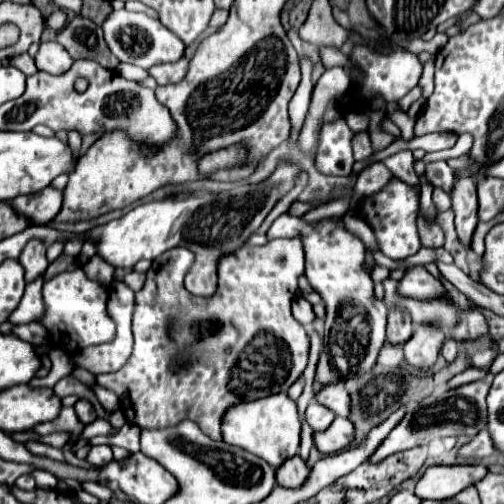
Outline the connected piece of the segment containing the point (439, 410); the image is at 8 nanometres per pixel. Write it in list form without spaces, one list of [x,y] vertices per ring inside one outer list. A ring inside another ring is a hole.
[[[481,379],[481,381],[473,381],[467,385],[443,391],[443,393],[433,393],[433,395],[425,397],[421,403],[409,405],[407,413],[403,415],[403,421],[399,421],[399,425],[395,425],[395,429],[385,437],[383,445],[379,445],[379,449],[375,449],[375,453],[369,457],[367,463],[375,465],[375,463],[383,461],[385,457],[389,457],[391,453],[421,447],[421,445],[429,443],[431,439],[437,439],[437,437],[449,437],[449,435],[473,437],[475,433],[479,433],[487,425],[485,397],[487,397],[489,387],[491,387],[491,381]]]

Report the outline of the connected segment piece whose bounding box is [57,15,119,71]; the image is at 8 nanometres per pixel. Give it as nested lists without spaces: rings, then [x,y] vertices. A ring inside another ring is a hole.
[[[77,15],[73,21],[69,21],[63,27],[63,31],[59,31],[57,41],[69,51],[69,55],[75,61],[91,59],[111,71],[115,71],[119,67],[117,57],[111,53],[107,41],[103,37],[103,29],[81,15]]]

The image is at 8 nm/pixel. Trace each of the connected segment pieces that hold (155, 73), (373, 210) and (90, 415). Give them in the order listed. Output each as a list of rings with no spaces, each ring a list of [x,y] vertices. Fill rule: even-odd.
[[[181,57],[175,63],[167,63],[167,65],[157,65],[153,69],[149,69],[149,75],[155,77],[155,81],[159,85],[167,85],[167,83],[179,83],[183,81],[183,75],[187,75],[187,65],[189,65],[189,57]]]
[[[391,177],[389,183],[379,189],[377,193],[365,195],[357,203],[359,217],[373,229],[379,251],[391,259],[405,259],[419,251],[421,241],[417,233],[417,215],[419,215],[419,199],[421,199],[421,185],[409,185],[399,177]]]
[[[79,399],[75,403],[75,411],[77,411],[77,417],[81,419],[81,423],[85,423],[85,425],[89,425],[89,423],[93,423],[97,419],[97,413],[95,413],[93,405],[87,399]]]

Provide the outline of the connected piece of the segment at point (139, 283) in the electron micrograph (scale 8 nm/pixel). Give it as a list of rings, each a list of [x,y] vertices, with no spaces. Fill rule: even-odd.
[[[131,271],[124,276],[123,282],[134,292],[137,292],[143,287],[145,279],[146,274]]]

